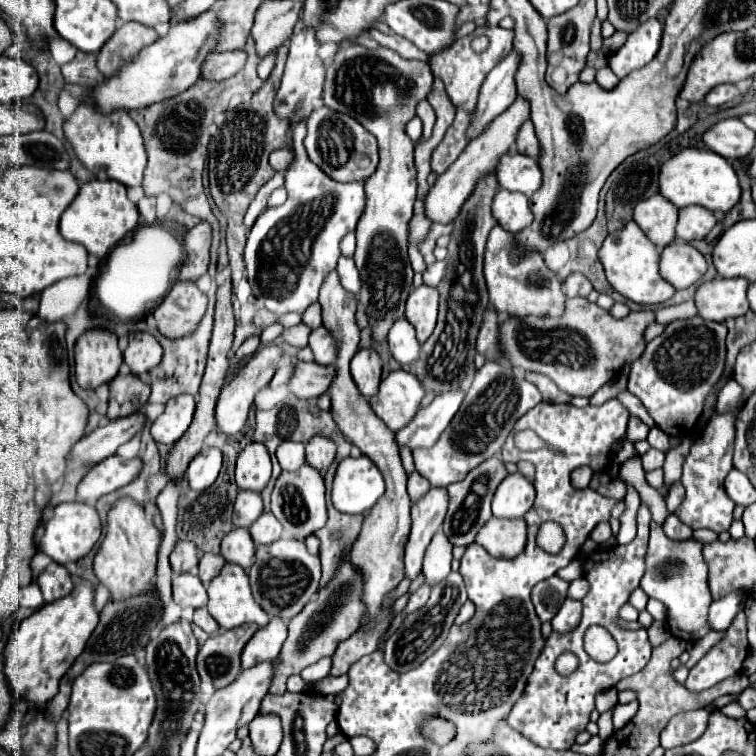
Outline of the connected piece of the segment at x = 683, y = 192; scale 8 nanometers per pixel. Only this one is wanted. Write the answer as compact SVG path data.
M695 147L681 149L661 165L659 193L679 209L687 205L701 205L709 211L721 213L727 213L741 199L741 187L733 165L709 149L695 149Z

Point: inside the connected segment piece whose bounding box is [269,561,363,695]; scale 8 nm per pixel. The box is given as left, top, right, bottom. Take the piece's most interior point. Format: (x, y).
(334, 614)

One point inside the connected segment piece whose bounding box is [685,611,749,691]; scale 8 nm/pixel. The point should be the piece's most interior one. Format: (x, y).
(726, 658)

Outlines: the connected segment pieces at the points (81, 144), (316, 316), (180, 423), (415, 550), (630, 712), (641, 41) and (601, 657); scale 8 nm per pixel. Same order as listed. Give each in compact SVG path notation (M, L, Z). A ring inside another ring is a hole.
M81 101L79 107L71 117L65 119L63 123L65 137L73 145L77 157L81 163L95 175L115 179L127 187L141 185L143 181L143 171L147 163L145 147L143 147L143 137L139 133L137 123L129 117L125 111L113 111L109 115L103 115L93 103Z
M311 303L307 307L307 311L303 313L303 323L309 325L311 329L317 329L321 325L321 305L319 303Z
M177 395L169 399L169 403L165 405L165 411L151 425L153 439L157 443L173 445L177 439L181 439L181 435L189 427L193 413L195 413L193 395Z
M433 487L411 507L411 535L405 547L405 575L415 579L421 573L423 553L439 531L447 513L447 489Z
M631 701L627 705L617 705L613 709L613 727L619 729L621 725L625 725L635 715L635 711L637 711L637 701Z
M649 19L647 23L637 27L637 31L629 33L625 45L607 57L609 69L619 79L623 79L631 71L645 67L659 49L661 33L663 33L663 27L657 19Z
M591 627L585 633L585 651L595 661L609 661L617 653L617 643L611 639L611 635L603 627Z

